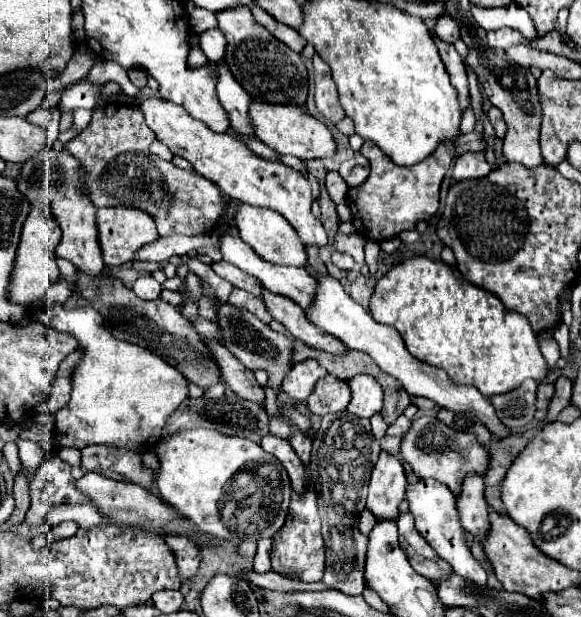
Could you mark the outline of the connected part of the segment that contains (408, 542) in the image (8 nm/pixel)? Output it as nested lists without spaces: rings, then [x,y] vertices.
[[[409,513],[399,515],[399,545],[405,551],[407,559],[411,561],[413,569],[427,577],[435,587],[441,581],[449,581],[453,577],[453,567],[441,557],[437,557],[435,549],[417,533],[413,525],[413,517]]]

